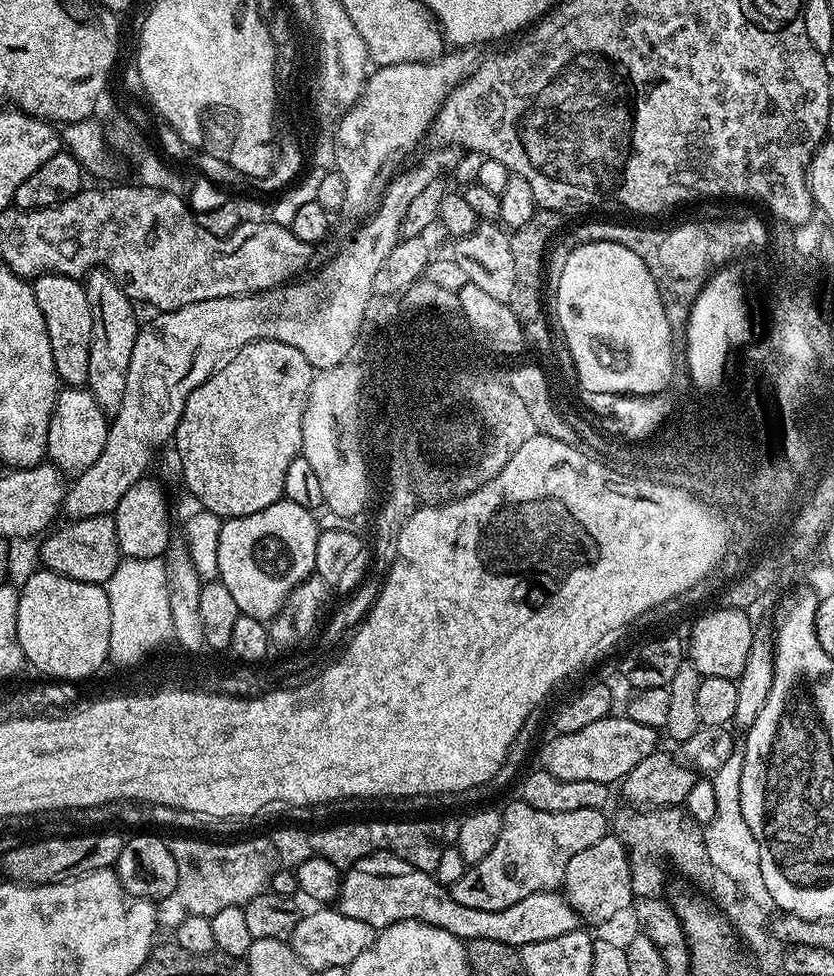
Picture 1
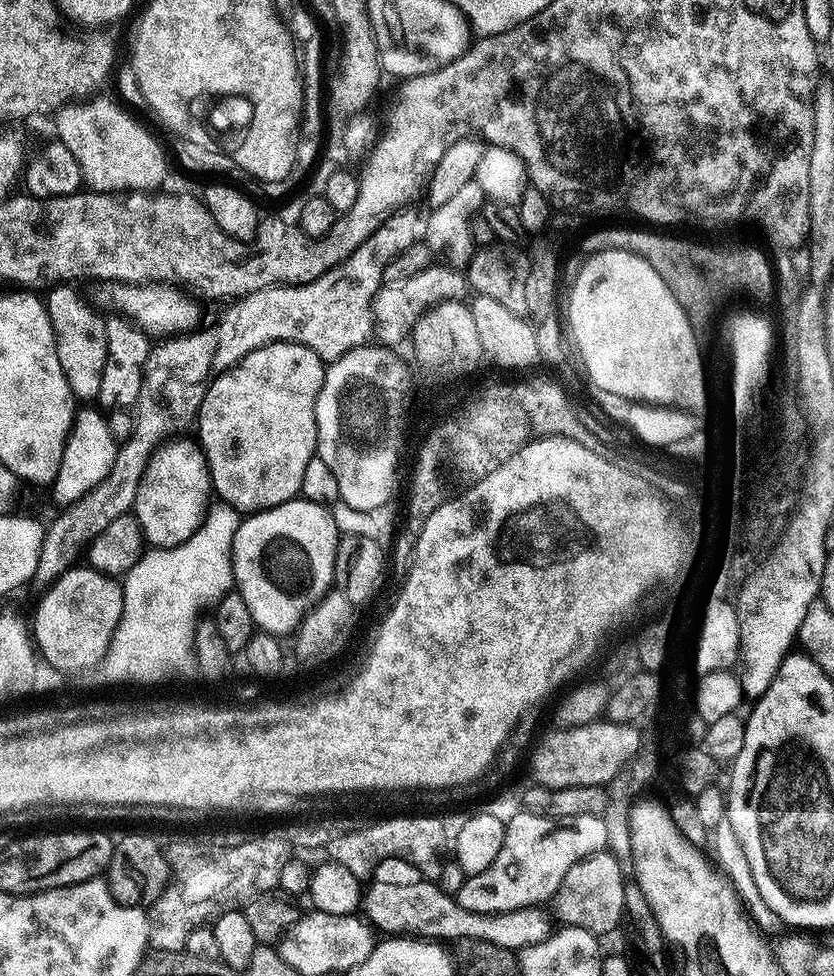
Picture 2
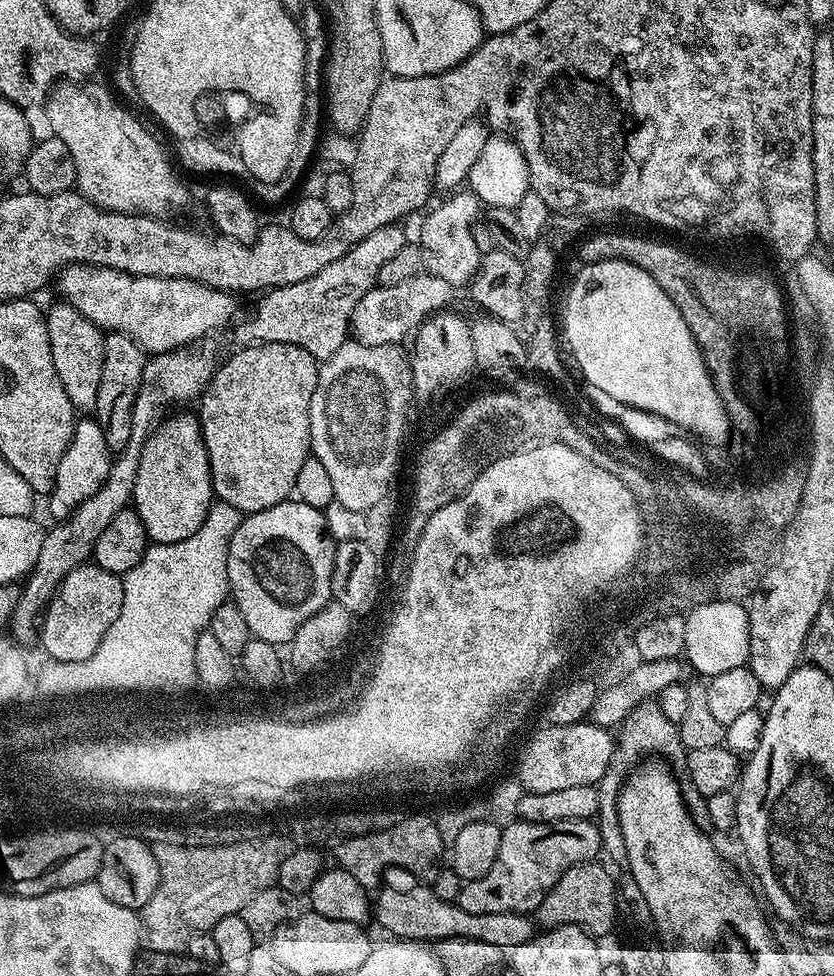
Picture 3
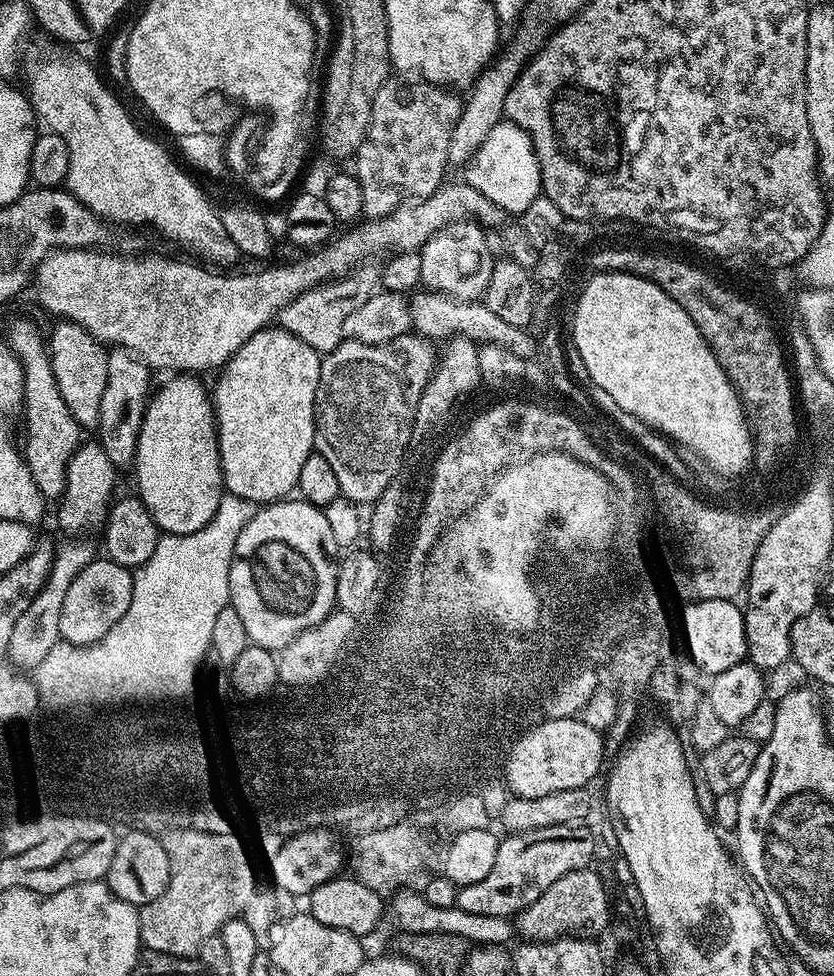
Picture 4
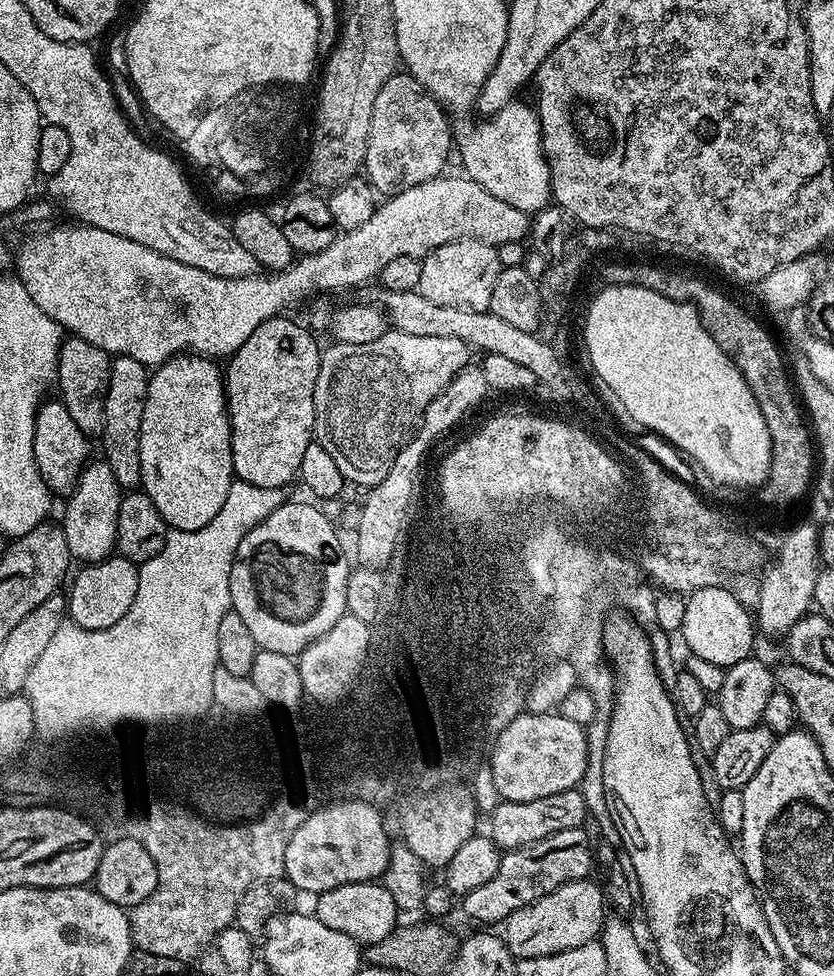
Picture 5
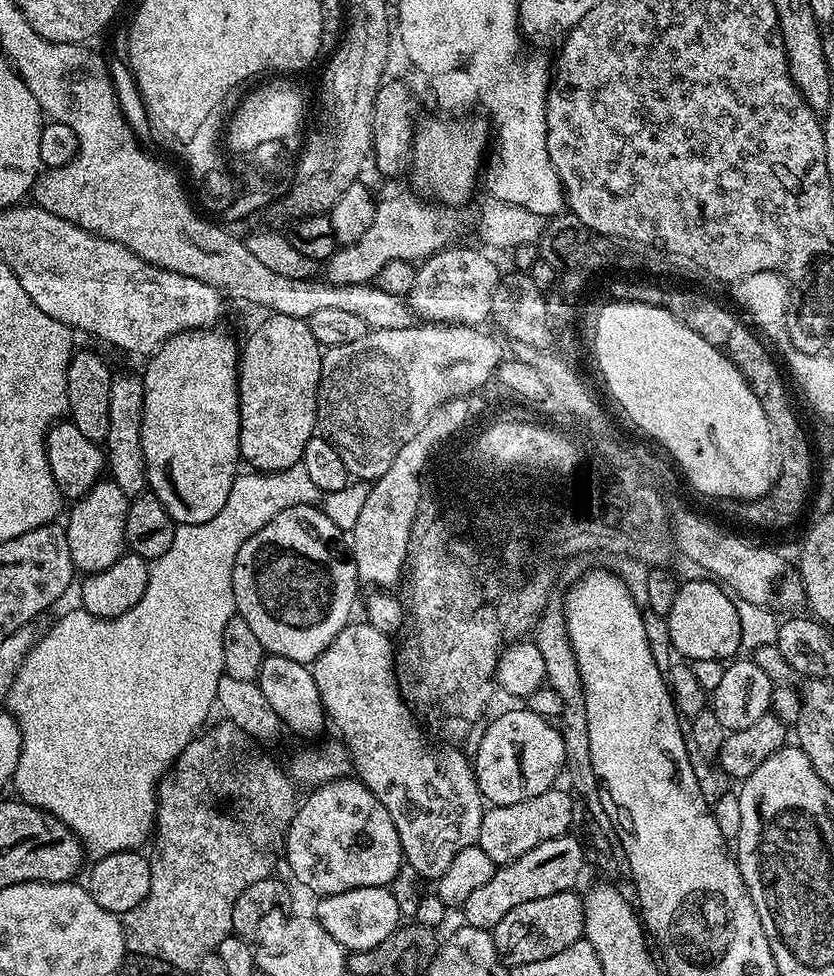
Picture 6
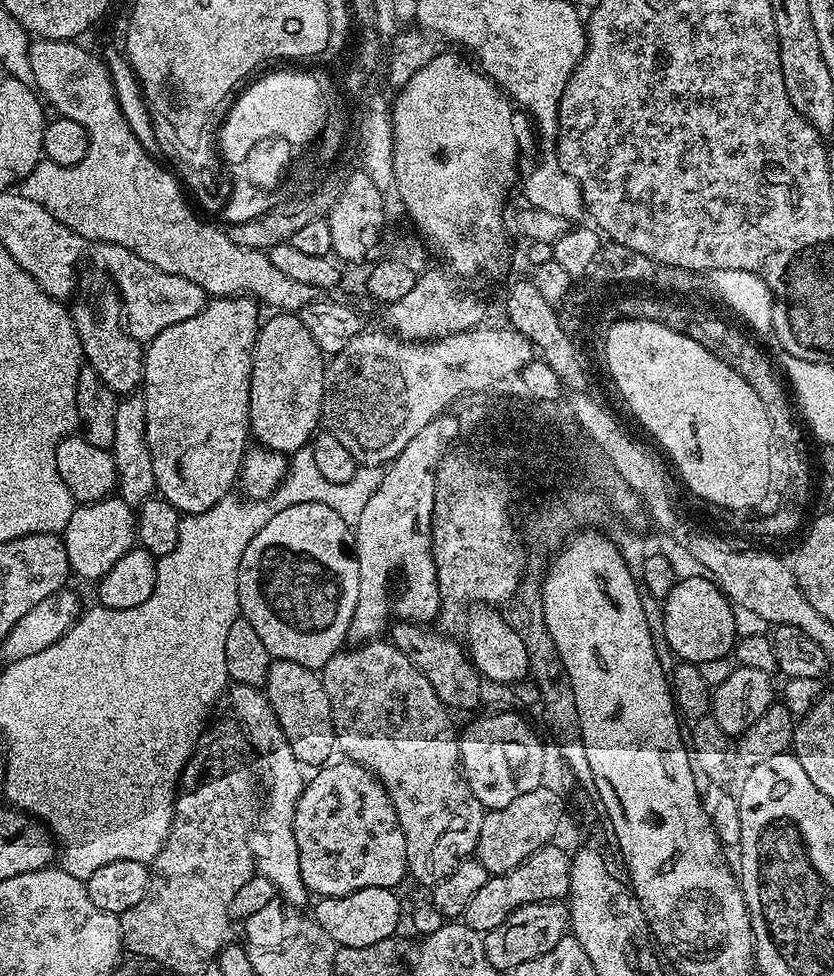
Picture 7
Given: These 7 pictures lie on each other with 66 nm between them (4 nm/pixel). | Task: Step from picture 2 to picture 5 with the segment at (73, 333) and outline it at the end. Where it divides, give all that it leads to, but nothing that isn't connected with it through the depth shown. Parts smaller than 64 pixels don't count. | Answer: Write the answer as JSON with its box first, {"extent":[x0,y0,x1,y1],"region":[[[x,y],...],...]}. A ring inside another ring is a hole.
{"extent":[56,335,112,438],"region":[[[69,335],[60,345],[60,361],[56,371],[56,384],[60,388],[58,398],[66,406],[70,418],[74,418],[78,430],[82,430],[82,434],[89,438],[98,438],[102,434],[112,362],[110,353],[86,342],[81,336]]]}

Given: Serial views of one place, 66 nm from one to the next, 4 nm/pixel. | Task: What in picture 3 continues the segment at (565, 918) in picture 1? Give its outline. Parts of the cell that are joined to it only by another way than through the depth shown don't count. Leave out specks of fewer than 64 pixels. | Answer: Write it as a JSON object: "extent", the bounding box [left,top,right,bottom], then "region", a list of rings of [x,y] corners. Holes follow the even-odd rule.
{"extent":[374,886,534,949],"region":[[[386,886],[381,887],[379,891],[375,893],[374,896],[374,920],[381,924],[386,931],[392,932],[391,934],[395,939],[398,940],[411,940],[413,942],[435,942],[437,940],[445,940],[446,938],[470,938],[471,940],[477,940],[478,942],[490,942],[490,946],[498,946],[502,949],[513,948],[514,946],[522,946],[522,942],[532,939],[534,935],[534,920],[531,915],[525,914],[523,912],[507,912],[506,914],[470,914],[470,910],[462,910],[459,903],[453,902],[451,900],[443,900],[438,898],[438,894],[432,891],[431,887],[428,886],[416,886],[420,888],[386,888]]]}

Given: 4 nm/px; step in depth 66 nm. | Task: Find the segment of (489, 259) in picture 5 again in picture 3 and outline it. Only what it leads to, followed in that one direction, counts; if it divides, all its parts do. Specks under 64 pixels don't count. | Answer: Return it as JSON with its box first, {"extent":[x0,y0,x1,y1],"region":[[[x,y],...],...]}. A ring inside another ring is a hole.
{"extent":[418,190,482,286],"region":[[[460,190],[449,195],[445,204],[440,204],[424,220],[420,228],[418,243],[424,252],[424,267],[431,275],[446,278],[446,282],[457,286],[467,285],[475,276],[482,247],[472,233],[472,223],[476,220],[476,211],[482,208],[480,199],[471,190]]]}

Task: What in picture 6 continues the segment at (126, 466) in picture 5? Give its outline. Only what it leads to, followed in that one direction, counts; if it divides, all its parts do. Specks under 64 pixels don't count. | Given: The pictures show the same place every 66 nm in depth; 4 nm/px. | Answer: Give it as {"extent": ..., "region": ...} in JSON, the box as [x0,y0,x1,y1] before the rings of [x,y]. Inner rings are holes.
{"extent":[106,372,148,497],"region":[[[124,372],[113,375],[110,386],[110,430],[106,441],[106,472],[128,497],[139,496],[148,488],[148,475],[142,454],[144,381],[139,375]]]}

